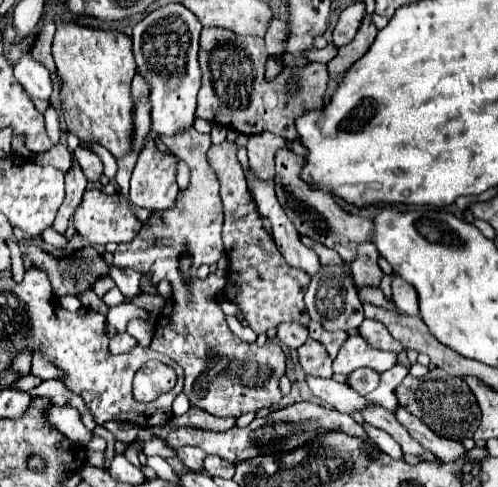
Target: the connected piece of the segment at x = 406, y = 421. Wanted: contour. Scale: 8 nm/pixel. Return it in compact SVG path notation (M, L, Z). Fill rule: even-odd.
M402 408L396 410L396 418L408 428L408 432L412 434L412 438L416 438L430 452L434 452L442 462L454 462L454 460L468 458L468 452L462 446L462 442L448 440L448 438L440 438L426 424L422 424L416 416L408 414L406 410L402 410Z

